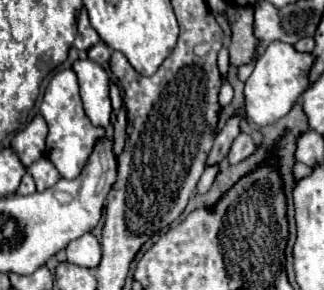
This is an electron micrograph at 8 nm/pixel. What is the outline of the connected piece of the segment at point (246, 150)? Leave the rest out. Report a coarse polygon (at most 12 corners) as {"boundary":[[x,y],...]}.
{"boundary":[[246,133],[234,139],[228,163],[236,165],[256,151]]}

